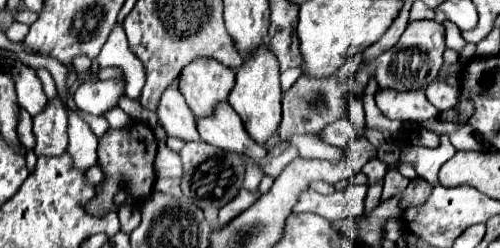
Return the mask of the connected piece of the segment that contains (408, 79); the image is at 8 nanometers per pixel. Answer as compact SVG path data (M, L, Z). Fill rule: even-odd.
M411 21L391 49L381 53L375 59L363 59L371 67L375 67L373 75L377 81L377 89L397 89L397 91L415 91L425 89L439 77L441 63L445 51L445 27L435 21Z

